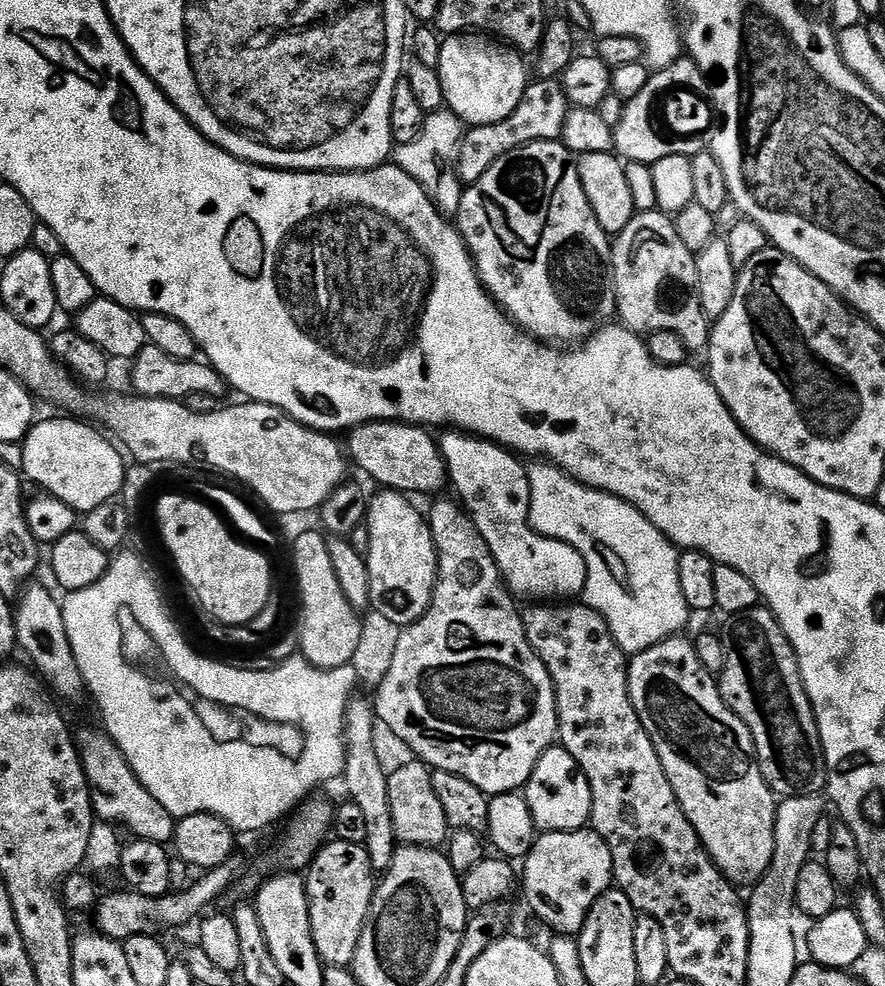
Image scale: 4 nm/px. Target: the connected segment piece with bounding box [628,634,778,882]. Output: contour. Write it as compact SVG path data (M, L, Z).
M684 634L672 636L668 640L663 640L658 646L654 646L650 650L635 653L635 655L631 657L628 666L628 693L632 699L634 710L642 722L646 734L650 738L650 742L654 742L654 750L662 762L662 770L674 790L676 801L682 806L686 818L694 826L700 843L704 846L704 851L708 853L709 858L712 859L712 863L715 864L729 880L733 882L751 880L752 882L764 875L769 866L771 866L771 860L774 858L775 818L778 797L776 793L773 792L772 787L766 782L766 778L760 769L760 763L756 761L754 738L750 734L746 722L742 722L742 718L738 718L738 714L734 714L734 710L730 710L730 706L726 706L726 702L720 693L720 685L717 677L713 675L713 673L708 672L706 666L702 666L702 662L696 653L695 643L693 643L691 639L687 640L686 637L687 635Z

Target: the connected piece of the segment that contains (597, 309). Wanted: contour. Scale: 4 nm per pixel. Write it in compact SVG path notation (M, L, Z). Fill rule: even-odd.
M535 140L498 158L498 162L494 162L494 166L490 166L490 170L486 170L486 174L482 174L482 178L478 178L476 184L464 188L464 196L460 199L458 227L464 243L468 245L472 254L472 261L476 264L476 272L480 275L480 281L484 283L484 289L507 312L508 319L534 339L549 346L580 346L617 315L616 283L612 273L613 241L609 233L604 232L602 226L598 226L598 218L594 218L594 210L586 198L586 190L582 190L574 153L560 140Z

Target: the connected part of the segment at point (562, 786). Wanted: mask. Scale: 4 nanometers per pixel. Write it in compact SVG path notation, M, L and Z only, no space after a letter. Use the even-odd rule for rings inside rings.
M559 746L546 749L542 758L538 758L522 795L528 801L535 827L541 833L579 832L592 819L592 791L588 785L588 779L585 778L584 771L578 766L578 762L574 762L572 755Z

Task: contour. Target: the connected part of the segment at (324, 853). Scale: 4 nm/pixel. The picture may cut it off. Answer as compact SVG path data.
M333 839L317 851L306 872L310 926L314 946L325 965L348 968L361 951L360 939L364 936L364 923L372 908L372 895L378 892L368 851L363 844L351 844Z

